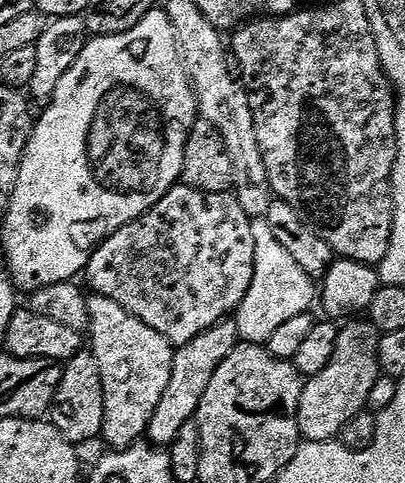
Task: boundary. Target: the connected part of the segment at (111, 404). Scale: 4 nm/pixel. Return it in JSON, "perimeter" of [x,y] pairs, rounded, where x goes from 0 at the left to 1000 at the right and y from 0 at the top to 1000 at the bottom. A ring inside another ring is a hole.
{"perimeter":[[[232,611],[217,613],[220,636],[220,727],[240,743],[249,768],[249,801],[259,818],[252,911],[264,911],[277,932],[314,930],[356,911],[368,867],[417,801],[417,776],[427,776],[427,743],[435,716],[388,694],[378,677],[348,669],[309,636]]]}

